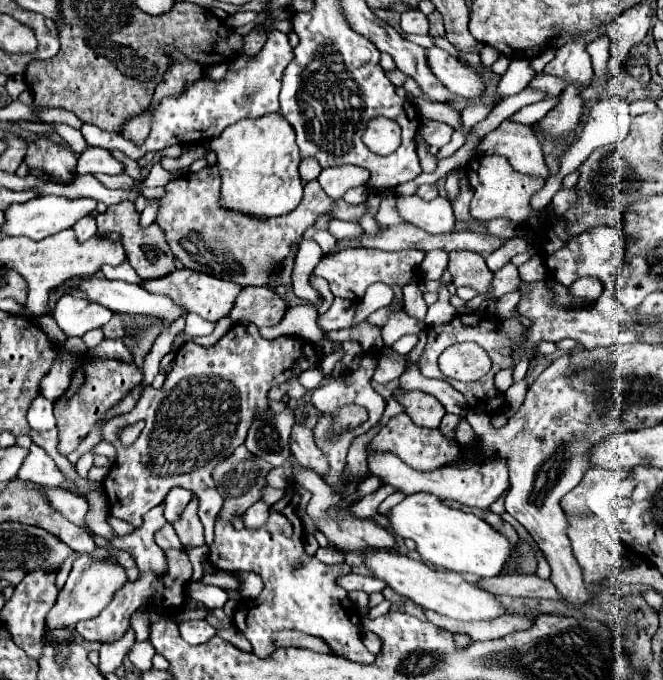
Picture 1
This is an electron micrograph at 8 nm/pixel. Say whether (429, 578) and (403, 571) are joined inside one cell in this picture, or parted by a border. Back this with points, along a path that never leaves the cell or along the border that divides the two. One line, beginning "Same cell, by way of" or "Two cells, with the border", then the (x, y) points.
Same cell, by way of (415, 569)

